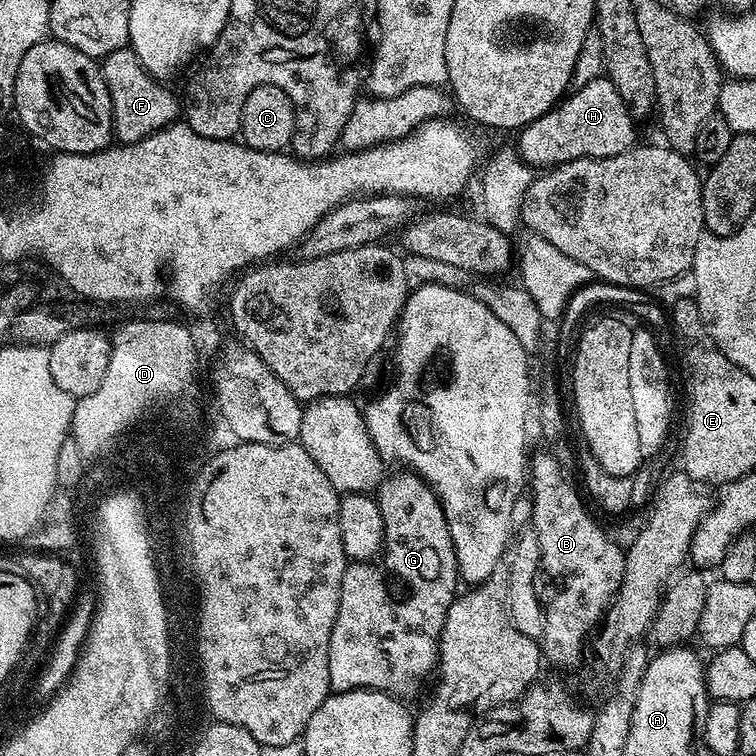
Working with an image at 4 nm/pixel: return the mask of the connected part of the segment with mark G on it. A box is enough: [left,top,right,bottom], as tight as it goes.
[328,470,458,698]

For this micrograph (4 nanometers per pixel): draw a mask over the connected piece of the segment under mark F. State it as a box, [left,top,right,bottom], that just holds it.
[102,47,182,144]

